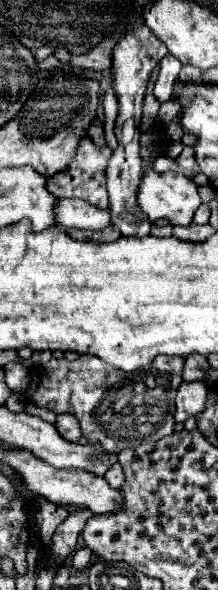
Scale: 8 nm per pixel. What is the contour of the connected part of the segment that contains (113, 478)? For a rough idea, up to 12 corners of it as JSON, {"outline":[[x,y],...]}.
{"outline":[[116,464],[104,474],[112,488],[124,484],[122,466]]}

